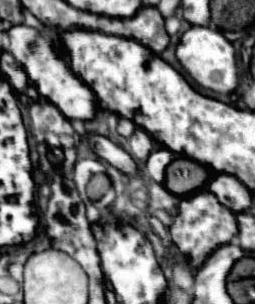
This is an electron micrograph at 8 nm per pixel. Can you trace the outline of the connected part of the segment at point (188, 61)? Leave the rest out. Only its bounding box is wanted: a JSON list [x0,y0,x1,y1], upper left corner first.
[177,26,237,94]

